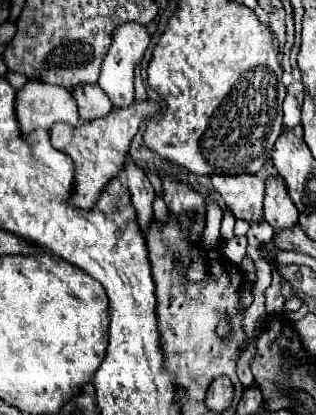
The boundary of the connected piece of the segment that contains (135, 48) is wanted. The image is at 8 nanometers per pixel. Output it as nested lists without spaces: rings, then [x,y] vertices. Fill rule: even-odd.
[[[123,24],[113,32],[113,44],[103,60],[99,86],[107,92],[113,106],[129,106],[135,102],[135,66],[143,60],[149,46],[149,32],[141,24]]]

